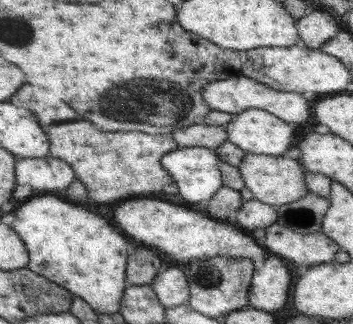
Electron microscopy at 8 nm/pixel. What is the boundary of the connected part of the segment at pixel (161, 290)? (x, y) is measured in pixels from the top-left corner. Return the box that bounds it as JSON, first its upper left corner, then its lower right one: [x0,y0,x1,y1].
[149,266,189,307]

